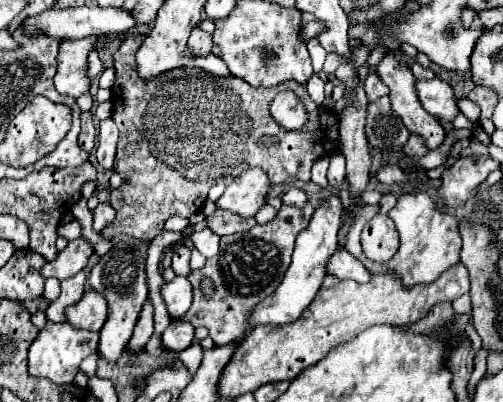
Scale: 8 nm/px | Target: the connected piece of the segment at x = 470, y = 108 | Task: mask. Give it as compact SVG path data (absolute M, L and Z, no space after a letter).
M462 98L462 100L458 102L458 106L460 106L460 112L462 112L466 118L478 122L478 118L480 118L480 106L478 106L476 102L472 102L472 100L468 100L468 98Z

